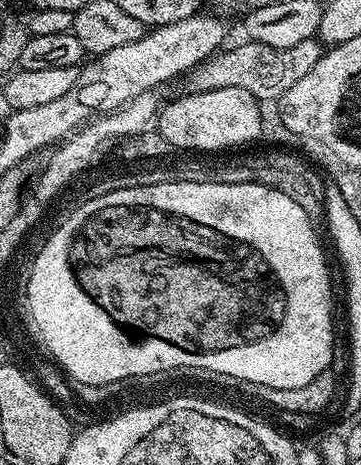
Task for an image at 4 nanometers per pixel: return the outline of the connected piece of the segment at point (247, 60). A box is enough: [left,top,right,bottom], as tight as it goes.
[185,39,324,102]

